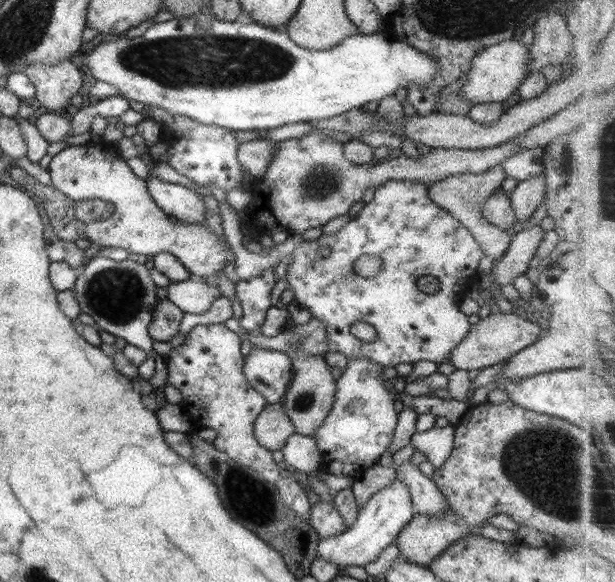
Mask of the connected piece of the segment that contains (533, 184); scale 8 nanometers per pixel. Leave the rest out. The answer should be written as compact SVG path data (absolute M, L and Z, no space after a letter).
M544 170L527 180L519 181L514 190L507 193L515 211L515 223L527 222L544 201L547 181Z

